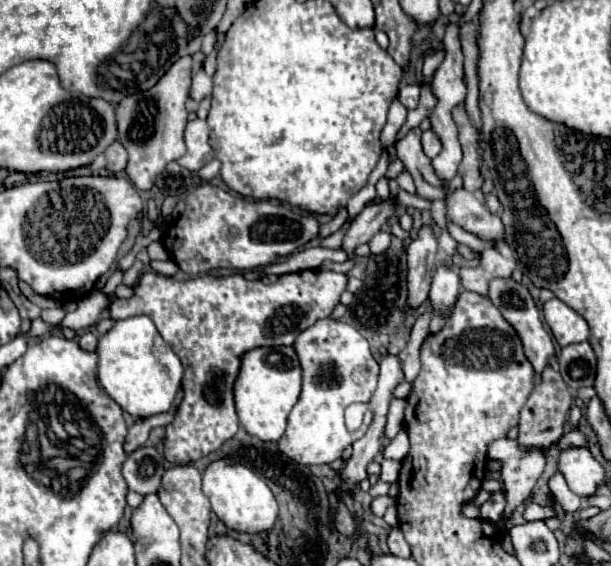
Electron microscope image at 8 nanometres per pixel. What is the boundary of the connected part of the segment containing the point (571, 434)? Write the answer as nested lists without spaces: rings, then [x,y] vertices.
[[[568,431],[560,437],[560,441],[556,441],[558,449],[570,449],[570,447],[584,447],[586,445],[586,437],[580,431]]]

